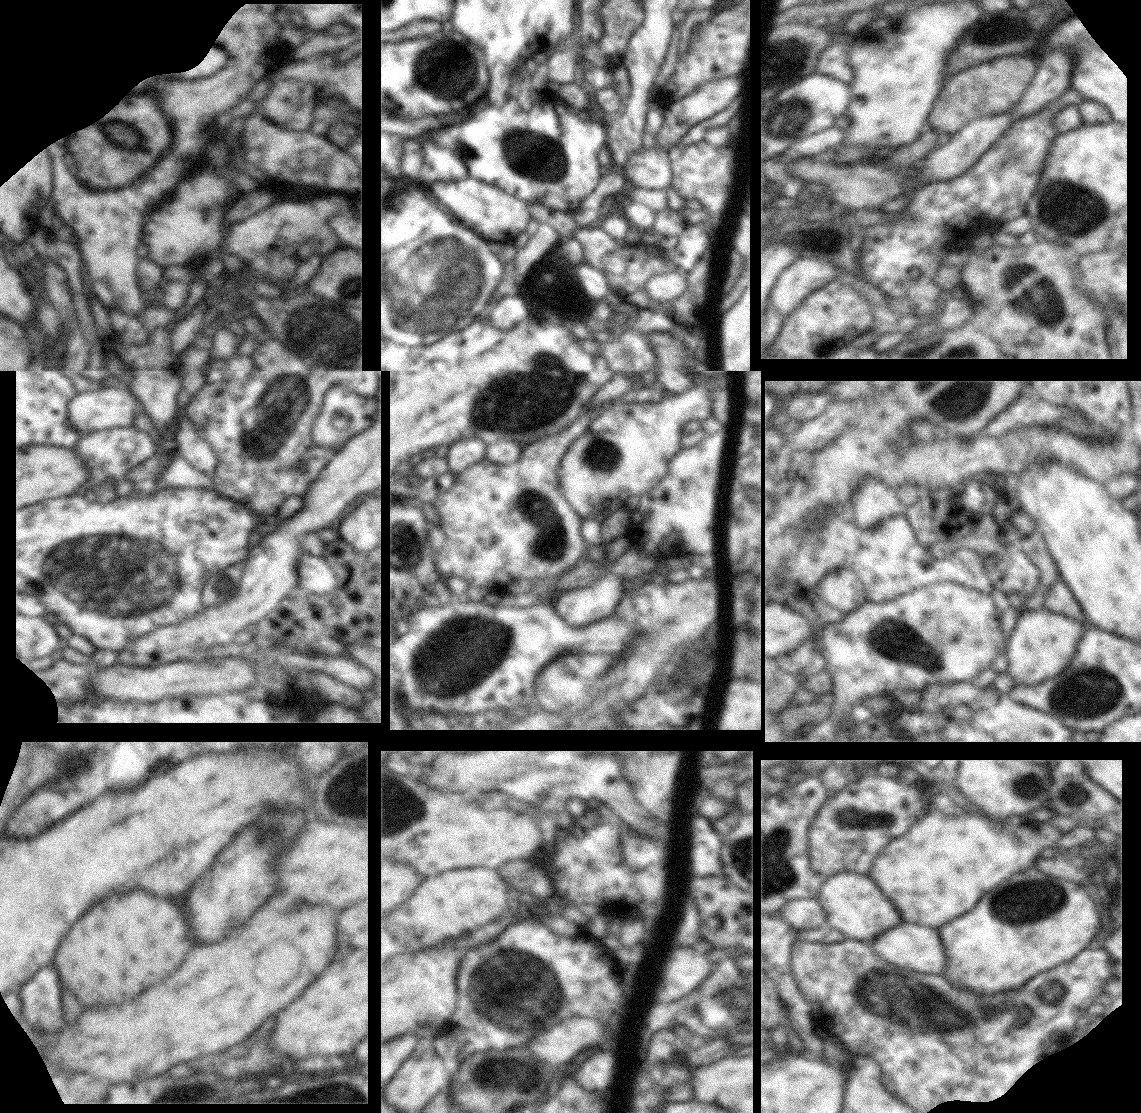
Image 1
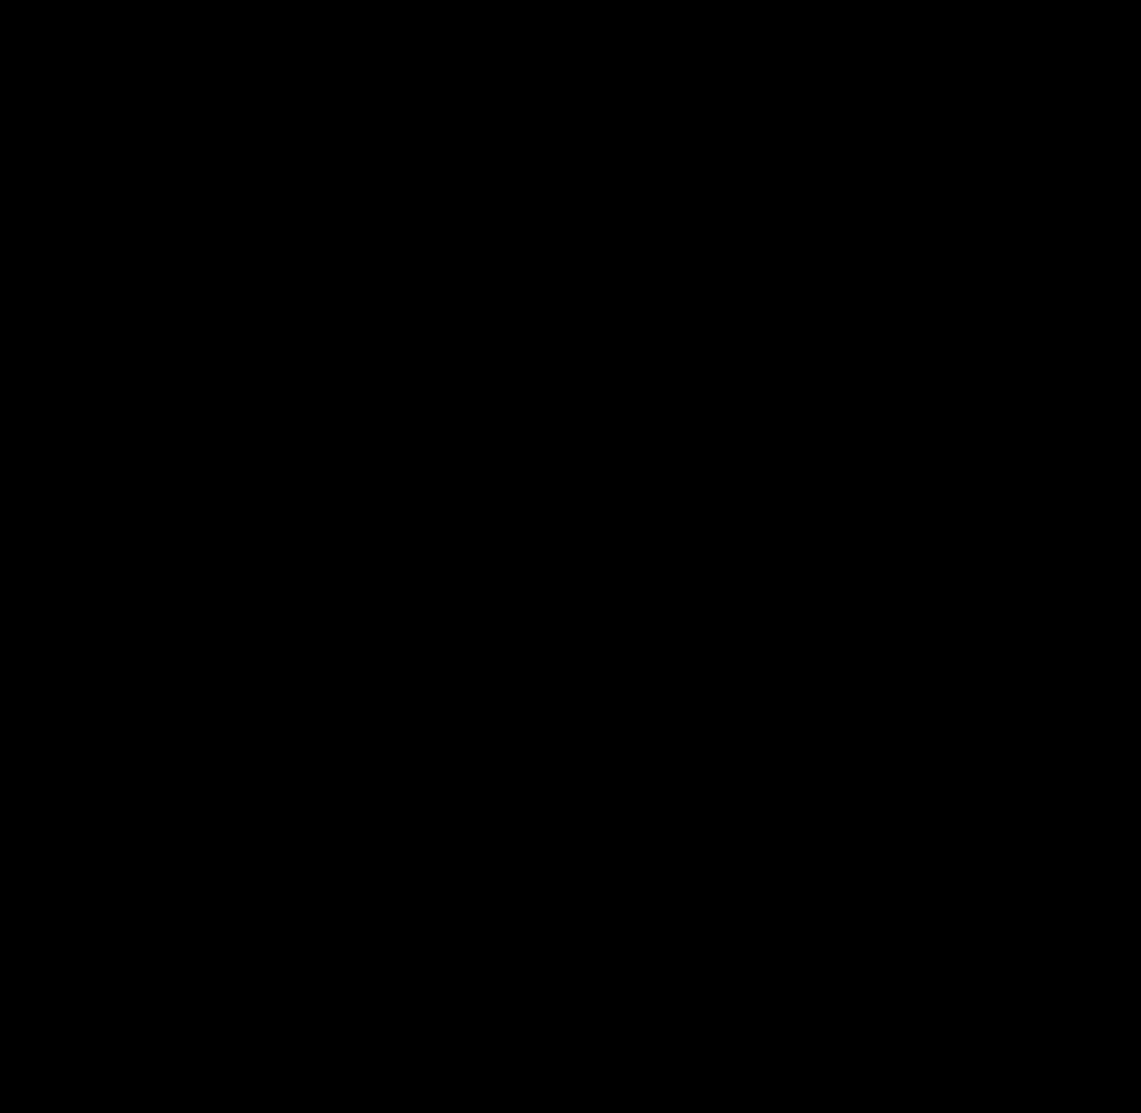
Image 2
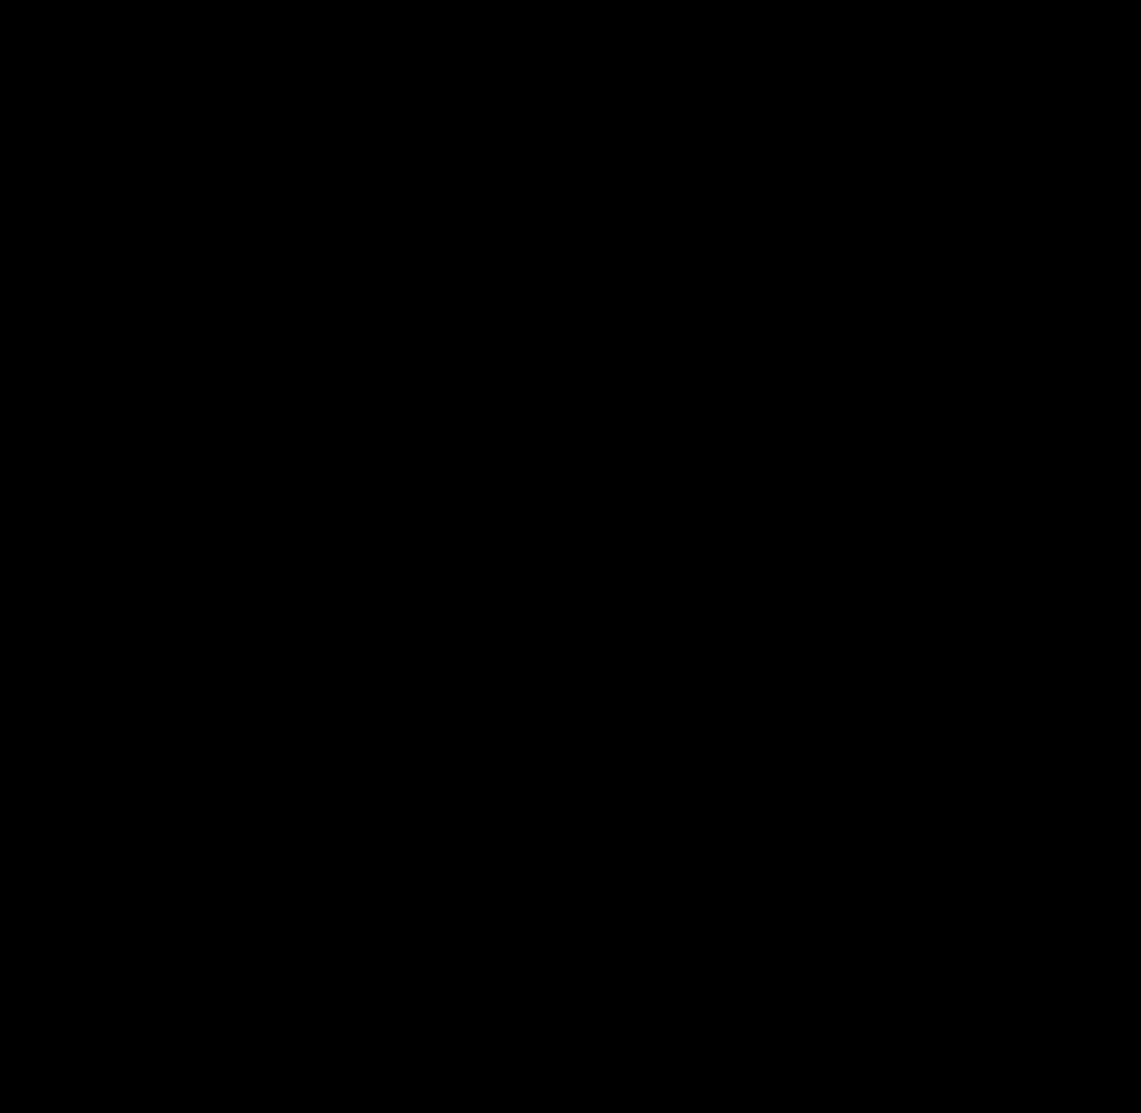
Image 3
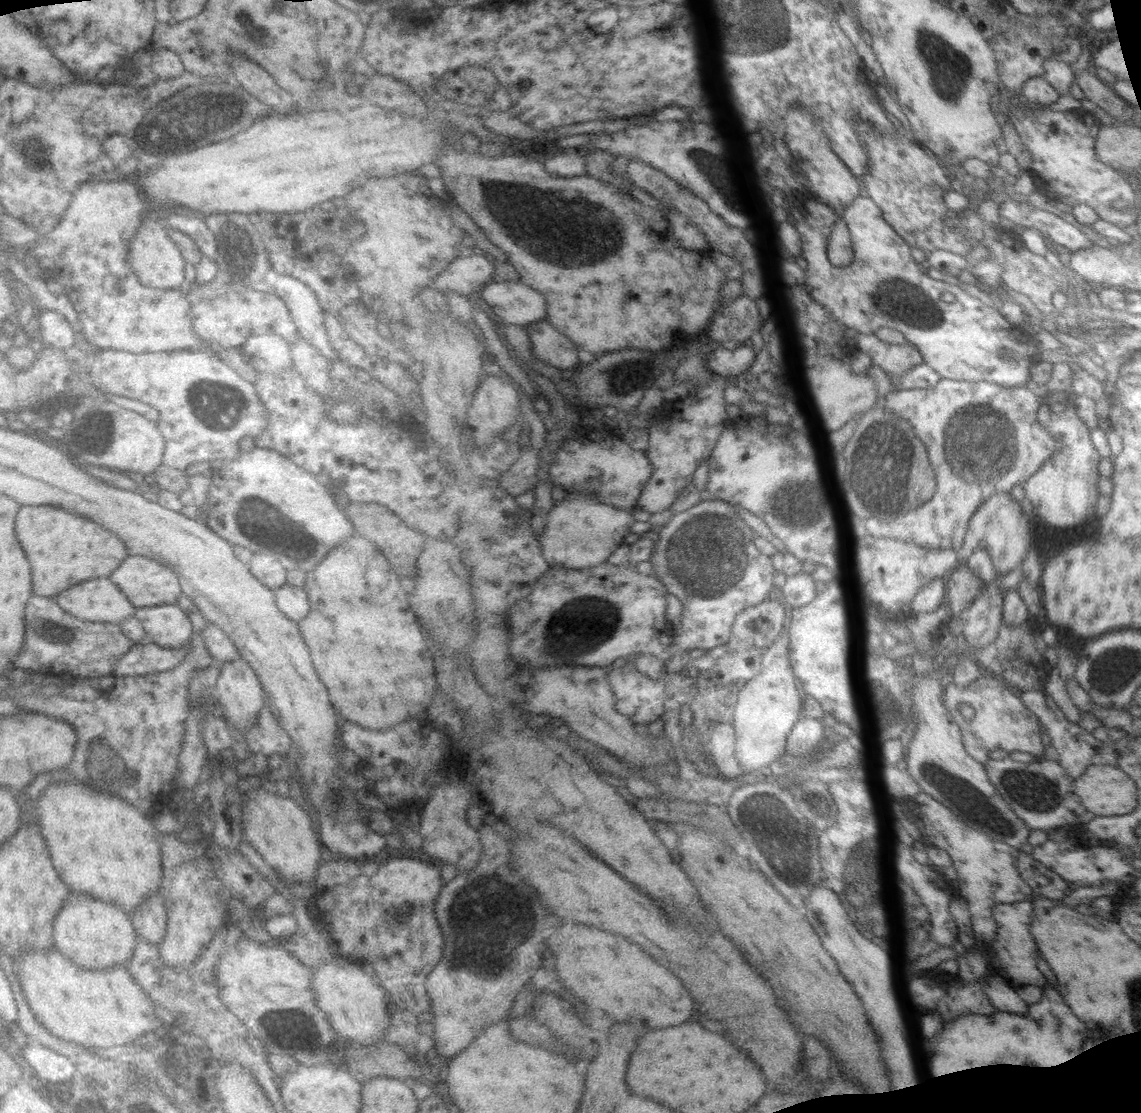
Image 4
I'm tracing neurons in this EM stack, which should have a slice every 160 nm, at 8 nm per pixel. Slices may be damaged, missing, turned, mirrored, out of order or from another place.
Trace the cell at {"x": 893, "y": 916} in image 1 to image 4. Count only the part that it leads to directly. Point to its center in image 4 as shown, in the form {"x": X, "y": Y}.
{"x": 146, "y": 584}

